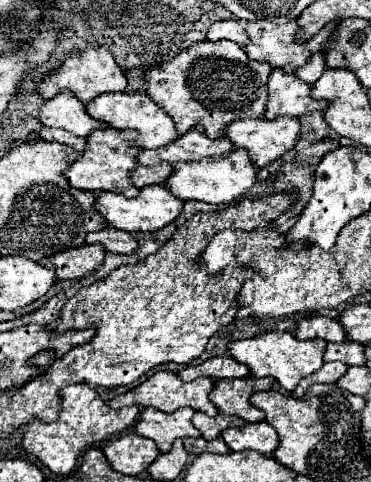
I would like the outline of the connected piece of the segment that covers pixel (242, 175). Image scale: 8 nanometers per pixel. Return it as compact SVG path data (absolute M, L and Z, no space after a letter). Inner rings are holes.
M235 149L231 155L211 161L191 161L191 163L177 163L173 165L173 173L167 179L167 187L175 193L181 195L185 201L195 199L195 201L205 201L205 203L231 203L239 199L243 193L247 193L253 185L257 183L257 169L253 161L249 159L247 149Z

